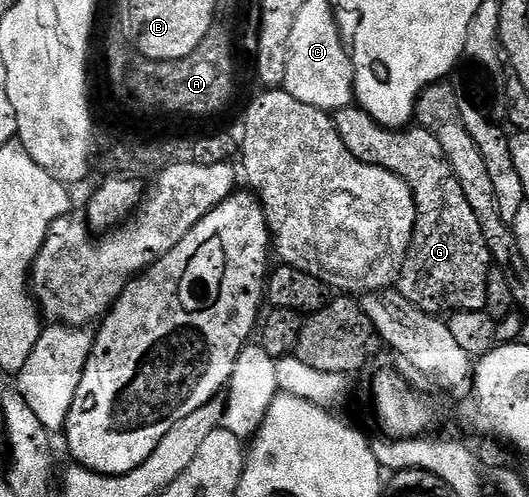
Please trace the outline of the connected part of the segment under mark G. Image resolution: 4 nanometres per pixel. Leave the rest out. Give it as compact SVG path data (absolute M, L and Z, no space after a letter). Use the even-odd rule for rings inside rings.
M359 107L336 110L332 118L333 126L339 131L339 139L347 143L347 151L351 151L355 159L368 165L383 167L399 175L407 183L407 187L411 187L417 218L409 250L404 263L401 264L401 274L397 277L396 292L401 293L403 299L411 299L415 307L434 315L484 310L487 299L487 275L491 268L487 239L483 239L483 231L479 231L479 219L475 219L475 211L471 211L471 203L467 203L467 195L463 195L459 179L455 179L455 171L451 171L451 163L447 163L447 155L443 155L439 139L435 139L431 131L420 127L386 129Z

